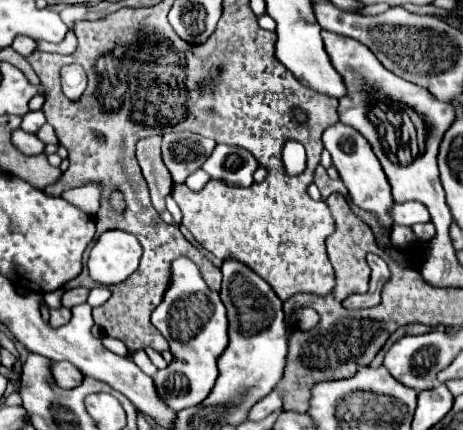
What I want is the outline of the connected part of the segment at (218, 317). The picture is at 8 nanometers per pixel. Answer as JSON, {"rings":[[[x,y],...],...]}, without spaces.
{"rings":[[[176,258],[170,264],[170,284],[162,302],[152,312],[152,324],[168,340],[174,356],[172,362],[156,374],[156,388],[162,400],[166,400],[174,412],[200,404],[218,378],[216,360],[228,346],[228,318],[220,294],[206,286],[198,266],[190,258]]]}

